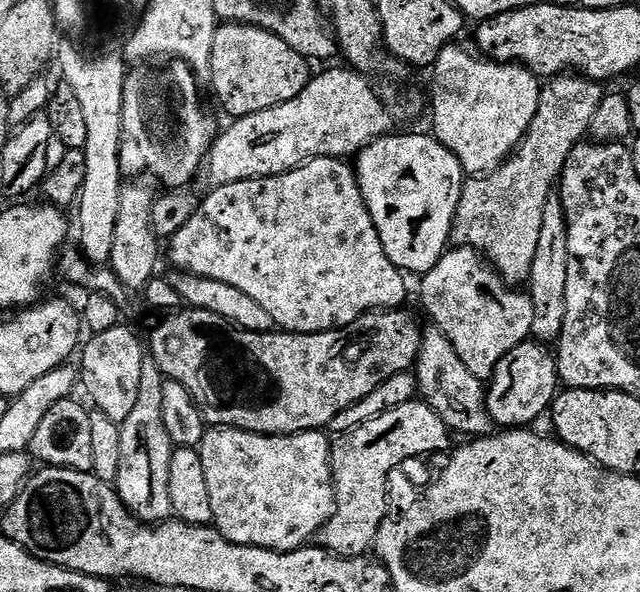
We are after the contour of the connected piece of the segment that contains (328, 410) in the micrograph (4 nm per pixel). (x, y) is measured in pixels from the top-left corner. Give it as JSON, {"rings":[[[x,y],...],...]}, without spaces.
{"rings":[[[189,308],[179,309],[177,312],[170,312],[166,318],[150,334],[148,338],[148,354],[154,359],[154,363],[160,368],[163,379],[179,382],[194,397],[195,404],[202,409],[202,418],[210,428],[233,428],[236,430],[250,430],[254,434],[303,434],[309,430],[325,431],[326,426],[333,427],[338,421],[340,412],[352,408],[364,396],[376,392],[380,384],[392,380],[392,376],[405,374],[413,367],[418,360],[418,349],[422,343],[422,330],[418,322],[409,314],[409,309],[399,308],[396,310],[375,310],[364,316],[360,316],[350,326],[343,330],[329,330],[319,334],[287,334],[285,332],[271,332],[261,334],[251,330],[240,330],[234,327],[231,322],[220,316],[212,316],[212,312],[203,310],[191,310]]]}

